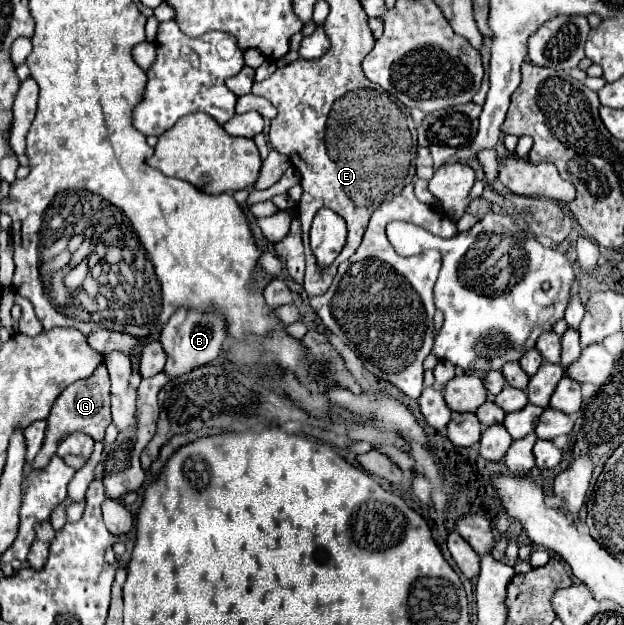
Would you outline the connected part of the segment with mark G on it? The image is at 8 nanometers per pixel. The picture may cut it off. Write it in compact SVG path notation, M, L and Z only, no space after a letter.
M100 364L90 378L78 380L72 386L68 386L54 400L46 422L48 422L48 426L46 426L46 436L44 436L44 448L40 448L40 452L36 454L36 460L32 464L24 466L24 476L28 476L28 472L32 472L32 470L44 468L50 462L50 458L56 454L58 444L72 432L84 432L84 434L92 436L94 440L104 440L104 430L112 422L112 416L110 416L110 378L108 378L108 370L104 368L104 364Z

